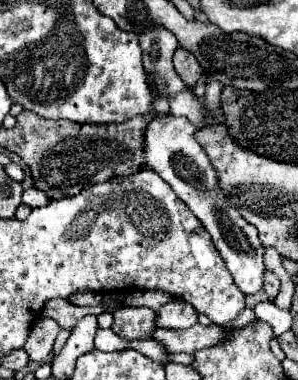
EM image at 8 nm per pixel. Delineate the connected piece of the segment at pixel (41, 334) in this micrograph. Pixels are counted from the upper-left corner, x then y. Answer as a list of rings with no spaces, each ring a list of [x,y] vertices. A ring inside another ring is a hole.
[[[39,317],[35,321],[35,325],[31,327],[31,335],[25,343],[25,351],[27,355],[31,357],[31,361],[37,361],[37,363],[47,363],[51,361],[49,355],[53,351],[53,341],[59,334],[61,327],[59,324],[51,319],[51,317]]]

